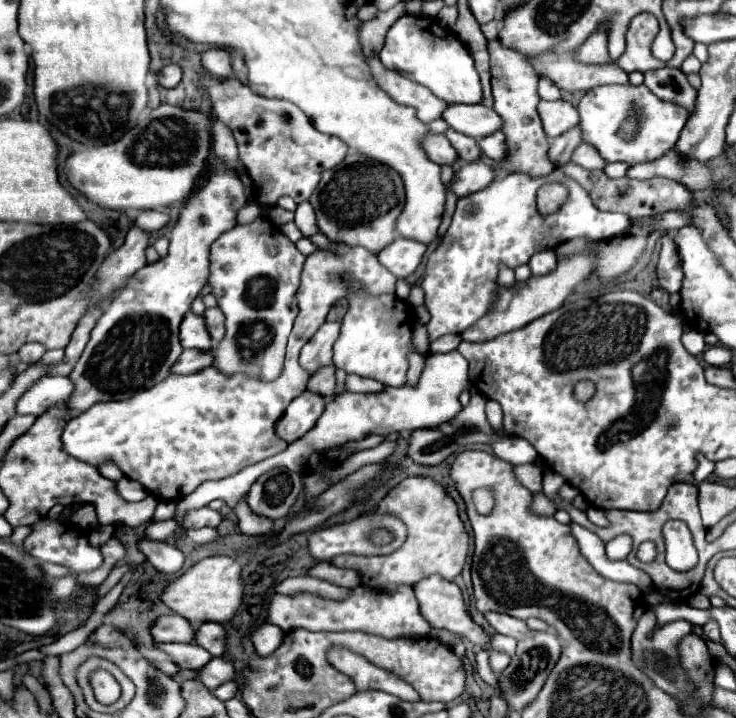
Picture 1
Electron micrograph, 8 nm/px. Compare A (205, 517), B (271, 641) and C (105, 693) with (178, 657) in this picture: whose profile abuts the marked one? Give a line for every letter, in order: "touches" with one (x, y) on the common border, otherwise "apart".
A: apart
B: apart
C: apart

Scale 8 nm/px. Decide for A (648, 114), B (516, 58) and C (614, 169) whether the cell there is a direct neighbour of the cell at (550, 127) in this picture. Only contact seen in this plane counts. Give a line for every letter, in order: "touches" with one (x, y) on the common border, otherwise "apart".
A: touches (578, 113)
B: touches (541, 121)
C: apart

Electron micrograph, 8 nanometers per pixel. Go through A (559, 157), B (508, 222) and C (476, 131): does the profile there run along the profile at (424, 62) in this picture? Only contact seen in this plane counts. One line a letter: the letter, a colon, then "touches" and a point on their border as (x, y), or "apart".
A: apart
B: apart
C: touches (464, 103)

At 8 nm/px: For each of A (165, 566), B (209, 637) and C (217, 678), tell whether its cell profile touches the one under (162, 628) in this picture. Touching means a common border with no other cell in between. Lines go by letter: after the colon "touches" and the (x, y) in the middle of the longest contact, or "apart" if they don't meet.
A: apart
B: touches (194, 633)
C: apart

